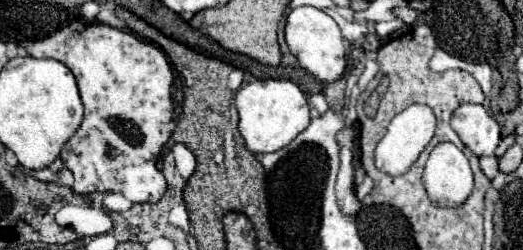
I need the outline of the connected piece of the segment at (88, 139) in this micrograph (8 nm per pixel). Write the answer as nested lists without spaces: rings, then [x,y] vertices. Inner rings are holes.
[[[81,18],[71,20],[65,28],[43,40],[21,42],[21,46],[33,58],[53,58],[63,62],[77,80],[81,102],[85,106],[85,116],[79,130],[61,150],[63,166],[71,170],[75,178],[71,190],[75,194],[121,192],[131,202],[157,202],[167,190],[167,182],[157,168],[157,158],[171,138],[171,124],[175,118],[175,106],[171,98],[173,70],[165,52],[155,44],[133,36],[131,32],[123,32],[101,22],[87,24]]]

